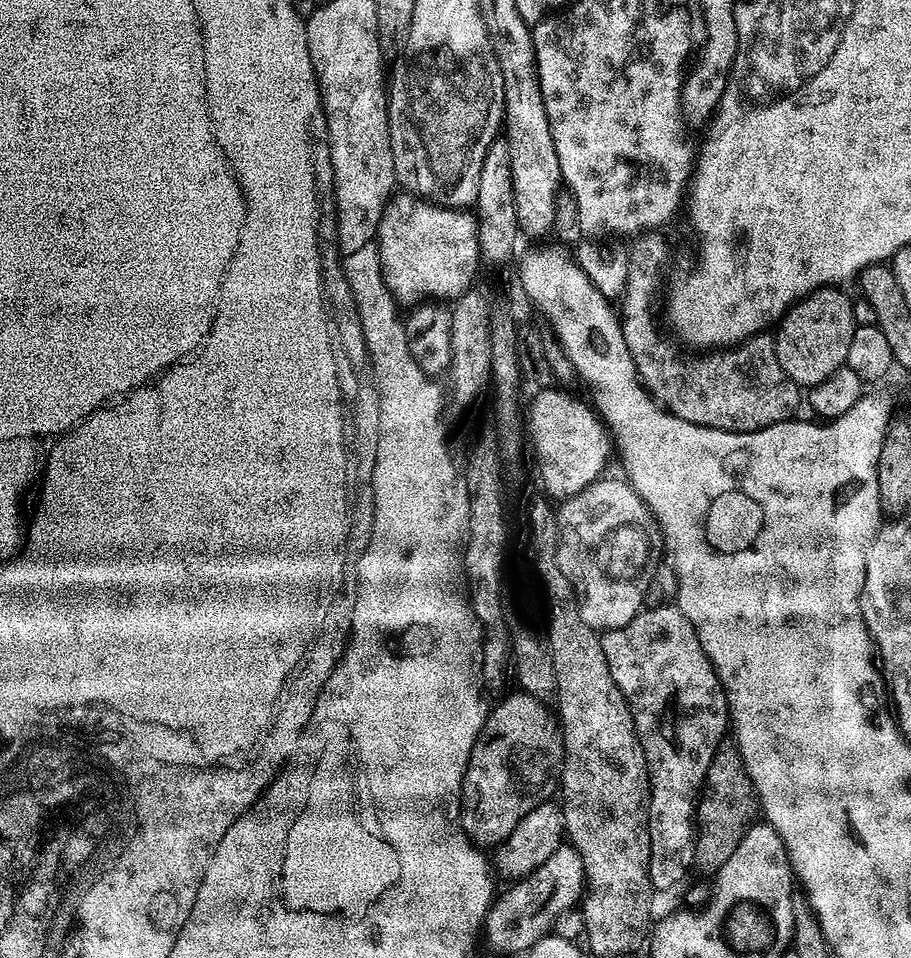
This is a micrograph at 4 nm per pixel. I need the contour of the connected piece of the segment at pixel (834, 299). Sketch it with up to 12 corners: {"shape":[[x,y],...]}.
{"shape":[[820,288],[774,332],[782,370],[801,386],[845,367],[853,297]]}

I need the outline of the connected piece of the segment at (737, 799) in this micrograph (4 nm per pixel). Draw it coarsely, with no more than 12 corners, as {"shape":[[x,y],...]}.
{"shape":[[721,747],[696,806],[697,861],[720,869],[758,801],[739,752]]}

